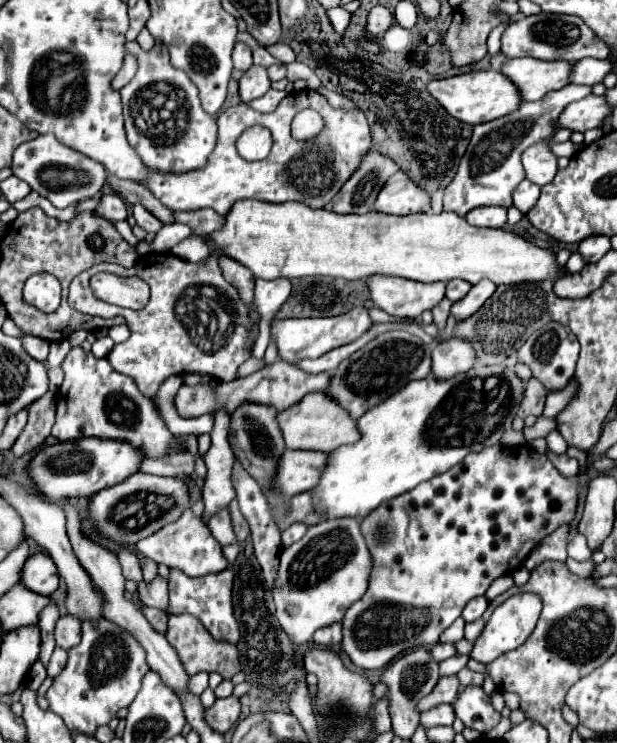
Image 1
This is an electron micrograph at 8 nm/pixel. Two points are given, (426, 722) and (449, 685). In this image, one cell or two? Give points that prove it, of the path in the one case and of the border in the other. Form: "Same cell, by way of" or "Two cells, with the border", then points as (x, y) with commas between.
Two cells, with the border (420, 713), (428, 711), (444, 703), (452, 705)

